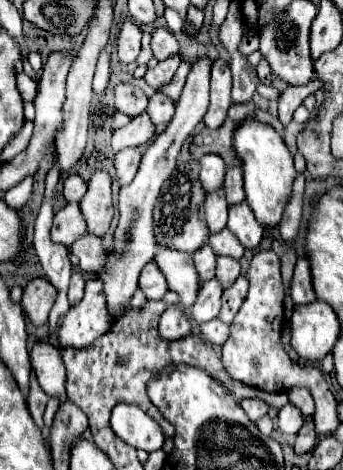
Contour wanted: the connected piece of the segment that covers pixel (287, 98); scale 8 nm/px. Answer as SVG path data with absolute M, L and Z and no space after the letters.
M315 77L311 83L307 85L301 85L301 87L287 87L277 103L279 103L279 121L283 123L283 127L287 127L291 123L291 117L293 117L293 111L303 103L303 99L311 93L315 93L317 89L321 87L321 81Z

